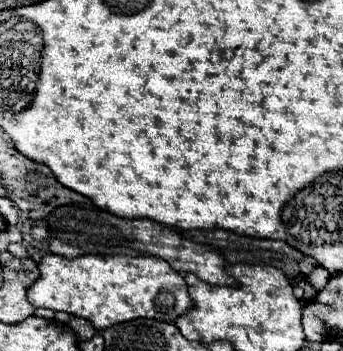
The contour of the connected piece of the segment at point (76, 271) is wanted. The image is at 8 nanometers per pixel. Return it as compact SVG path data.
M46 254L40 262L40 278L28 288L28 302L34 308L62 310L90 320L98 330L136 318L174 322L190 308L190 294L184 278L156 256L78 256L72 260Z

